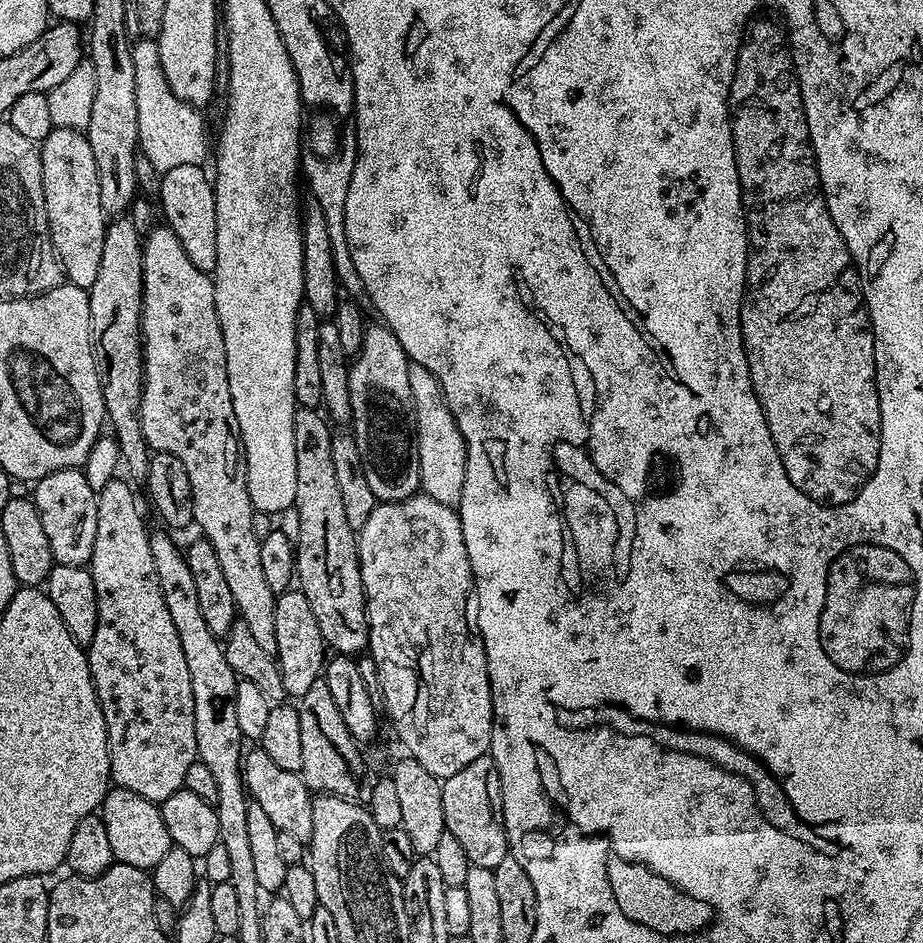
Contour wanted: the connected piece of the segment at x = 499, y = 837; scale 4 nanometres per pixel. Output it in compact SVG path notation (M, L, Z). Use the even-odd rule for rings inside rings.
M491 754L474 758L470 766L462 766L458 774L443 781L442 814L446 831L458 838L462 850L466 850L466 858L471 867L494 869L498 862L502 862L502 858L509 856L502 818L502 790L498 782L496 763Z

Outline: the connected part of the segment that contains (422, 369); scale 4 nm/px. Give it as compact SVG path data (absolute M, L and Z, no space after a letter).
M409 363L410 394L416 422L416 445L418 446L418 474L420 492L449 506L459 505L462 498L462 482L466 480L466 458L464 439L456 426L456 420L448 410L440 384L426 370L426 366Z

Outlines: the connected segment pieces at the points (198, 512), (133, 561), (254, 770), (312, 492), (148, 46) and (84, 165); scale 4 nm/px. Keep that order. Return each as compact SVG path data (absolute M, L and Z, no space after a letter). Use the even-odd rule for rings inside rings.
M167 226L161 228L153 227L152 233L145 235L142 240L144 257L142 258L142 286L140 298L140 346L142 349L142 387L140 389L140 408L138 411L138 421L140 420L140 432L144 435L144 440L149 444L152 452L169 452L174 454L174 458L182 461L182 466L186 466L186 474L190 477L190 490L192 491L192 501L194 502L194 514L192 515L195 527L201 528L209 546L214 550L218 558L218 566L222 568L222 575L230 586L230 594L234 594L234 602L239 619L246 626L250 626L250 634L254 634L254 639L262 650L275 653L276 639L274 638L274 606L276 605L277 593L270 590L266 583L262 571L262 554L260 553L260 541L254 536L253 523L251 521L254 511L248 493L249 472L244 465L242 455L242 445L240 442L240 431L238 422L234 418L234 402L230 398L230 382L226 374L226 346L222 342L222 326L218 322L218 310L214 302L214 290L216 285L213 277L207 272L198 270L190 258L186 258L186 250L182 250L182 242L178 234Z
M123 478L110 481L98 493L96 505L98 534L94 534L90 571L98 598L98 630L94 630L94 638L86 651L94 690L108 731L111 783L147 800L163 802L184 787L186 770L198 760L190 669L186 667L186 654L182 654L182 642L178 642L178 630L174 630L174 618L170 618L162 594L154 554L148 542L150 534L144 530L131 486Z
M255 750L243 757L242 781L247 795L270 817L270 822L281 832L294 834L294 838L308 842L311 841L314 830L314 818L312 817L313 793L304 784L303 775L300 772L282 770L270 759L270 754L263 750Z
M297 407L294 414L294 450L298 486L295 507L299 515L299 533L294 549L299 591L304 593L318 618L325 645L336 654L360 654L368 646L368 609L360 577L360 559L356 553L357 533L346 520L338 490L334 459L331 458L333 431L314 408Z
M140 38L131 49L134 62L134 102L138 106L139 151L150 158L154 170L161 174L174 170L174 166L203 165L204 159L208 156L208 136L204 133L204 120L197 109L180 98L172 89L163 70L159 43L152 38Z
M53 127L50 135L39 145L42 158L42 186L44 201L48 211L48 232L52 236L52 251L62 269L62 276L67 283L82 289L92 287L94 278L98 278L98 266L102 266L102 242L106 209L100 201L100 175L94 158L94 150L90 150L90 142L83 131L73 128Z

